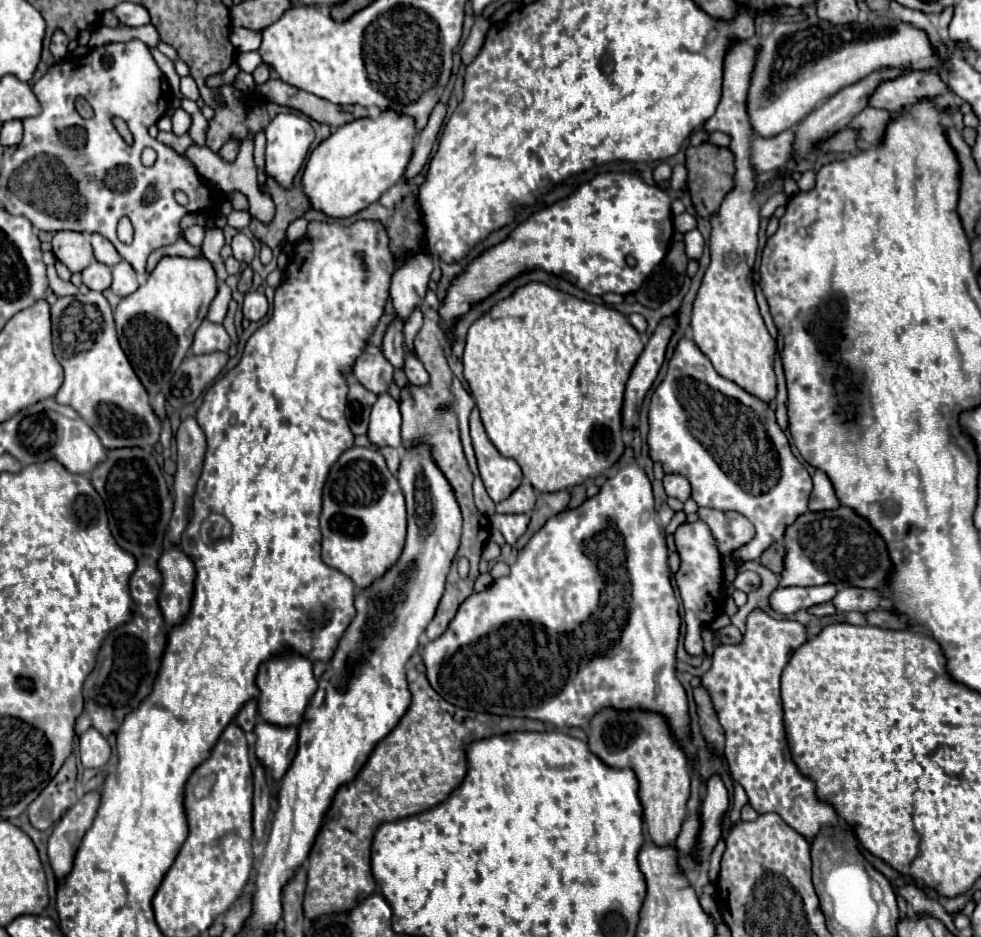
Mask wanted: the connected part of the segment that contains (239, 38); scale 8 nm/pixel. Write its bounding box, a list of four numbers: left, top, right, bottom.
[229,28,261,52]

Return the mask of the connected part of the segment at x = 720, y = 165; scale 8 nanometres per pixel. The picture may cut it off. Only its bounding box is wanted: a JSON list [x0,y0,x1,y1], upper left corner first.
[687,142,735,218]

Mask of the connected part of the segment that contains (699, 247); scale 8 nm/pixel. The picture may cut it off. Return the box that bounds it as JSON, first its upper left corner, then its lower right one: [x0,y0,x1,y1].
[685,228,703,258]

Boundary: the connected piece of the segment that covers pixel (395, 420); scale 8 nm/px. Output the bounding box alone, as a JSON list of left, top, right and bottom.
[367,392,403,448]

